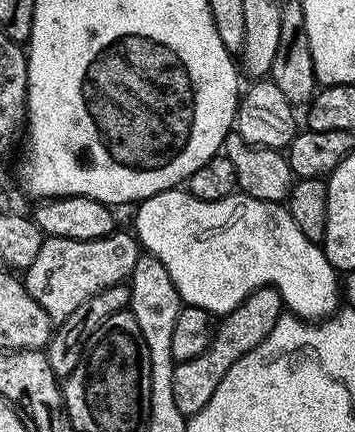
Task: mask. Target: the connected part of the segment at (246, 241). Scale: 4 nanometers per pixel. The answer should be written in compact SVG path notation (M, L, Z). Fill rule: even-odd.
M185 188L164 190L136 203L132 233L140 249L167 268L171 284L179 292L182 303L203 308L215 316L231 313L254 290L271 286L281 293L288 313L302 320L324 320L339 306L339 274L327 260L318 243L307 240L288 209L279 202L264 202L240 192L228 194L223 200L199 200Z

